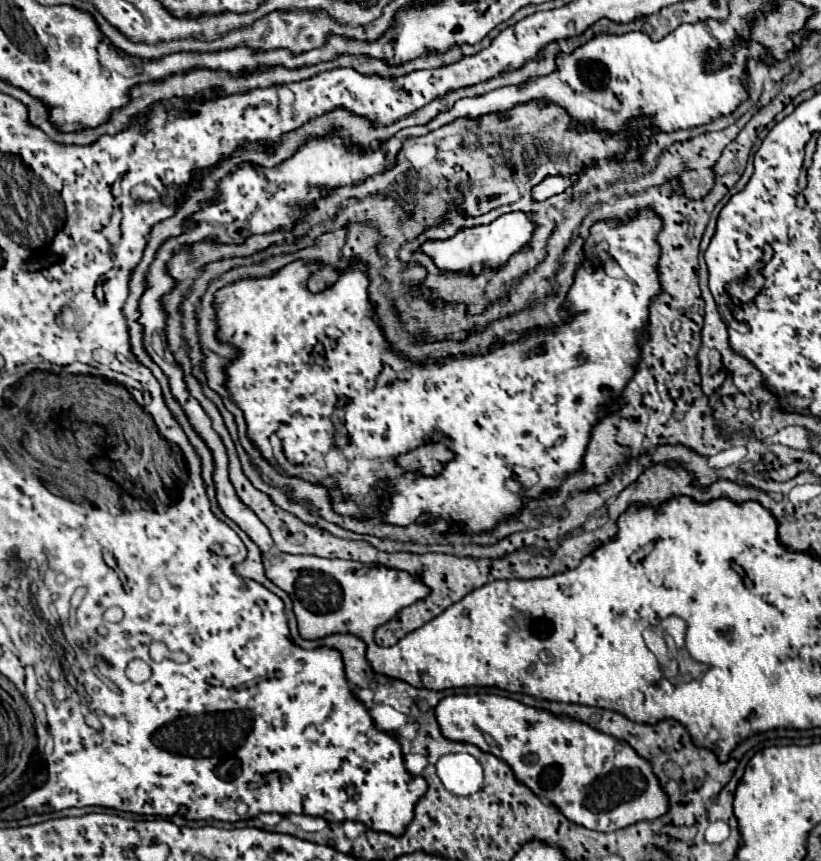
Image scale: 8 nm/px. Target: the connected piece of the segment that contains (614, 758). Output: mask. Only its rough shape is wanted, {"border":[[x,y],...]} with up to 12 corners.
{"border":[[447,696],[447,740],[509,764],[569,822],[667,812],[647,760],[571,718]]}

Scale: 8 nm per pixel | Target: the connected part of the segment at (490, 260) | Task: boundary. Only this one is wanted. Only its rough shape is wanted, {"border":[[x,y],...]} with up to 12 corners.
{"border":[[511,212],[489,226],[427,242],[441,270],[507,262],[531,240],[529,214]]}

